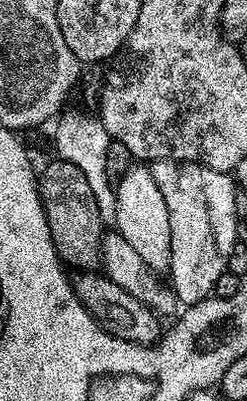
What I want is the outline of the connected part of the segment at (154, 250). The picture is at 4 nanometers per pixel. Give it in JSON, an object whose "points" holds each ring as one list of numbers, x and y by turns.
{"points":[[133,166,126,174,126,178,122,178,120,184,115,185,116,190,116,218,114,221,115,231,122,234,122,238,126,238,126,242,130,242,130,246,134,246,134,251,139,254,146,262,146,266,150,266,158,274,167,273,170,266,170,210,166,210,166,198,162,198,162,190,158,190,158,182,154,182,154,174,151,167,148,166]]}

